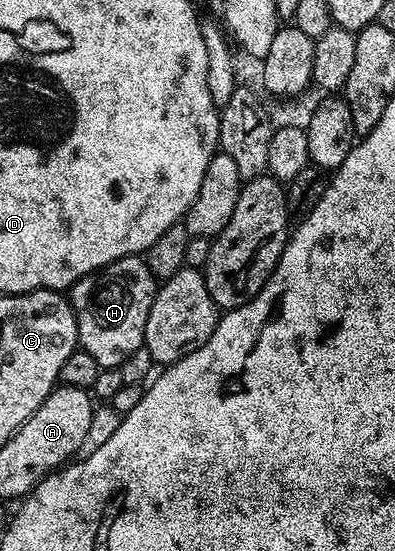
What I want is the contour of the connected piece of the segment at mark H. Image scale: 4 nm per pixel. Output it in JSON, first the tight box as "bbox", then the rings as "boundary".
{"bbox":[70,255,158,368],"boundary":[[[127,255],[110,265],[101,267],[99,271],[91,271],[86,277],[82,277],[70,288],[70,302],[72,311],[76,314],[76,337],[79,346],[94,361],[98,361],[100,368],[115,367],[130,357],[138,348],[144,346],[144,330],[146,329],[146,317],[150,317],[150,305],[156,296],[158,280],[150,273],[150,269],[140,255]]]}

